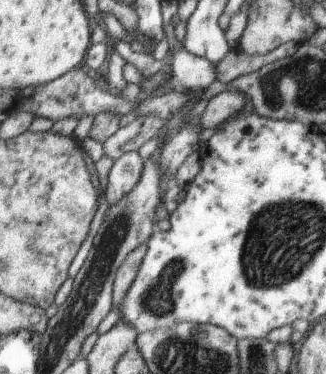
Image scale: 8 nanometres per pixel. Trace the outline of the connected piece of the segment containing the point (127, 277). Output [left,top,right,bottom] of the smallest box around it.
[112,243,148,310]

